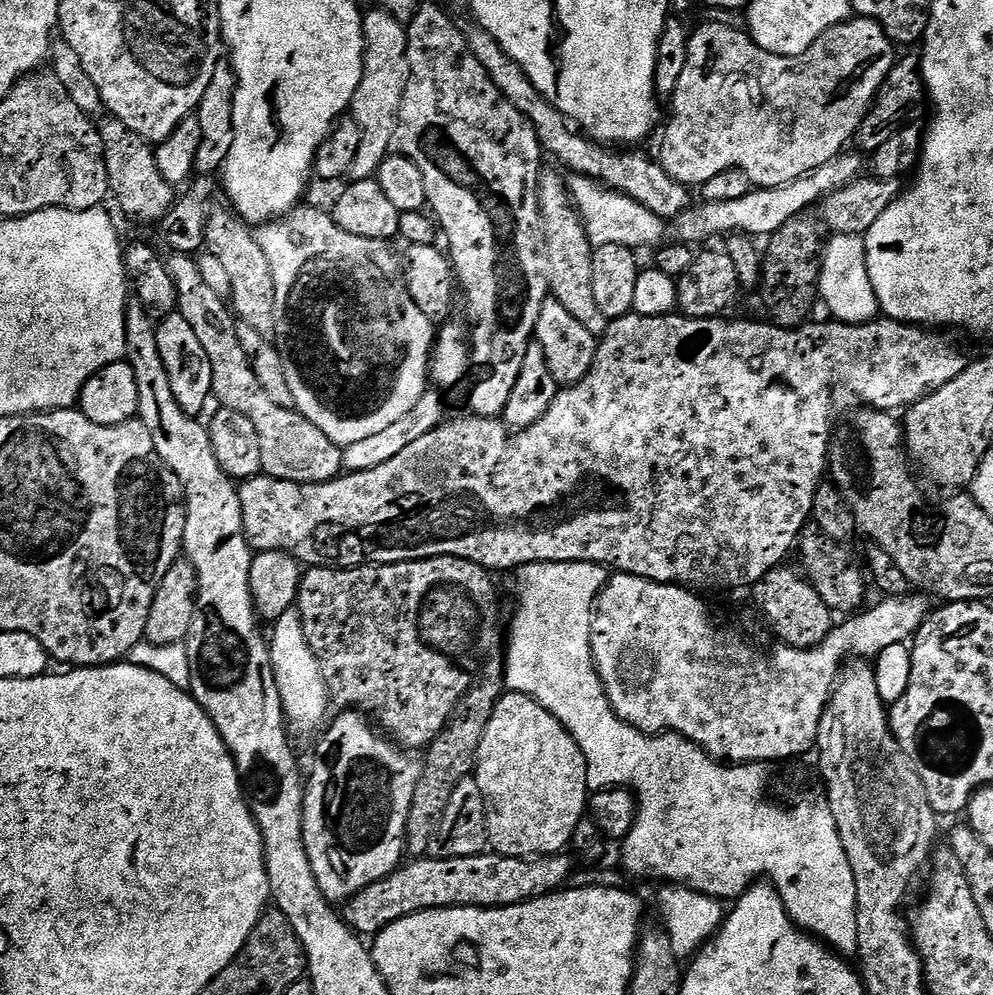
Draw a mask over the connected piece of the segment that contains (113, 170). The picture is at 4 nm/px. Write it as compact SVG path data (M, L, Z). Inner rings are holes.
M108 118L104 125L101 123L98 131L100 140L104 143L104 161L108 171L111 199L116 199L117 206L126 215L133 216L144 224L155 225L176 203L178 192L162 178L162 170L158 170L153 145L115 118Z

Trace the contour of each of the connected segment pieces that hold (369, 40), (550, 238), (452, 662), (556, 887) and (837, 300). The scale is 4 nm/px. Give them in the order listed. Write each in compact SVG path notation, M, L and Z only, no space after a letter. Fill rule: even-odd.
M373 8L373 12L364 12L364 73L350 109L350 115L358 122L358 130L362 130L358 158L354 158L354 166L350 166L348 171L353 181L373 179L384 159L390 155L396 116L408 81L408 29L385 8Z
M541 171L538 202L542 214L542 226L546 234L546 254L550 254L548 287L551 299L562 302L562 306L566 306L566 310L570 310L570 314L578 318L578 322L582 322L586 330L590 330L590 334L599 338L604 335L610 322L606 314L598 310L594 298L594 262L592 261L594 245L586 234L580 211L572 202L572 194L568 191L565 177L560 177L556 172Z
M435 556L429 560L407 560L406 562L398 562L397 564L373 564L371 566L365 566L362 568L313 568L309 567L303 578L300 579L300 595L298 597L298 613L300 616L301 624L304 627L306 642L309 643L310 650L313 651L314 658L317 659L318 666L322 678L325 680L328 686L328 695L333 705L341 704L339 707L344 710L355 710L361 714L371 714L374 717L376 715L375 723L379 725L381 729L399 747L405 750L416 750L412 748L420 748L420 750L427 749L428 745L431 744L432 740L436 735L441 732L448 724L448 719L452 717L452 712L458 706L458 702L465 696L467 692L472 689L472 681L477 675L478 666L483 665L484 661L488 659L490 653L493 651L492 648L496 644L496 627L500 624L500 612L496 609L496 588L492 585L493 577L490 575L489 569L478 566L474 562L469 560L463 560L457 556Z
M489 850L466 858L442 858L429 855L427 858L412 858L401 863L400 867L386 878L364 888L363 892L358 893L343 905L342 915L344 921L361 937L375 938L382 930L386 930L386 926L415 912L425 912L431 908L505 908L514 906L527 900L537 900L540 896L548 896L551 892L561 891L571 881L568 880L571 876L572 860L568 854L525 858L502 856L498 852Z
M833 235L831 239L824 245L824 254L820 262L819 299L828 303L828 308L836 315L833 317L837 321L868 324L877 319L880 304L876 300L866 266L868 252L864 248L864 236Z

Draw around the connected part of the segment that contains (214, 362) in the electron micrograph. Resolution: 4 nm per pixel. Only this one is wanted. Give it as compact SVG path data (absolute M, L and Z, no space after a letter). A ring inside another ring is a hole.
M172 254L166 263L170 278L174 278L174 290L178 290L178 315L190 322L198 342L202 342L202 350L206 350L206 358L210 358L215 403L221 408L233 408L238 410L238 414L246 414L246 418L254 422L254 430L258 430L263 475L299 484L321 484L341 475L344 454L340 445L330 442L328 435L297 412L295 407L278 406L278 402L266 394L250 366L250 358L246 358L246 350L242 350L242 342L238 342L238 320L233 309L225 300L218 298L218 294L214 294L202 278L196 259Z

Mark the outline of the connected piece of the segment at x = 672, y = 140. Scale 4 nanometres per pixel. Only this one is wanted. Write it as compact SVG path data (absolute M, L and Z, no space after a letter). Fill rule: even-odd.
M853 18L842 22L838 26L826 30L826 34L822 34L822 38L818 38L818 42L814 42L814 46L810 46L810 50L806 50L806 54L797 56L770 54L758 47L747 31L740 29L739 32L738 29L732 28L731 23L707 23L702 25L697 32L693 31L688 37L686 67L682 69L682 78L678 78L675 94L670 97L672 117L669 118L668 125L664 128L664 141L661 142L660 153L658 153L660 165L664 167L666 174L670 174L670 178L674 178L679 184L685 186L693 186L692 184L703 186L706 182L710 182L710 178L714 178L714 174L722 174L722 170L731 168L742 170L756 188L777 188L786 182L794 182L794 178L811 176L814 170L818 170L818 166L830 162L847 149L844 147L847 146L848 140L850 144L850 141L859 132L860 124L871 109L873 101L879 93L879 88L898 59L898 52L892 39L885 34L877 20Z

